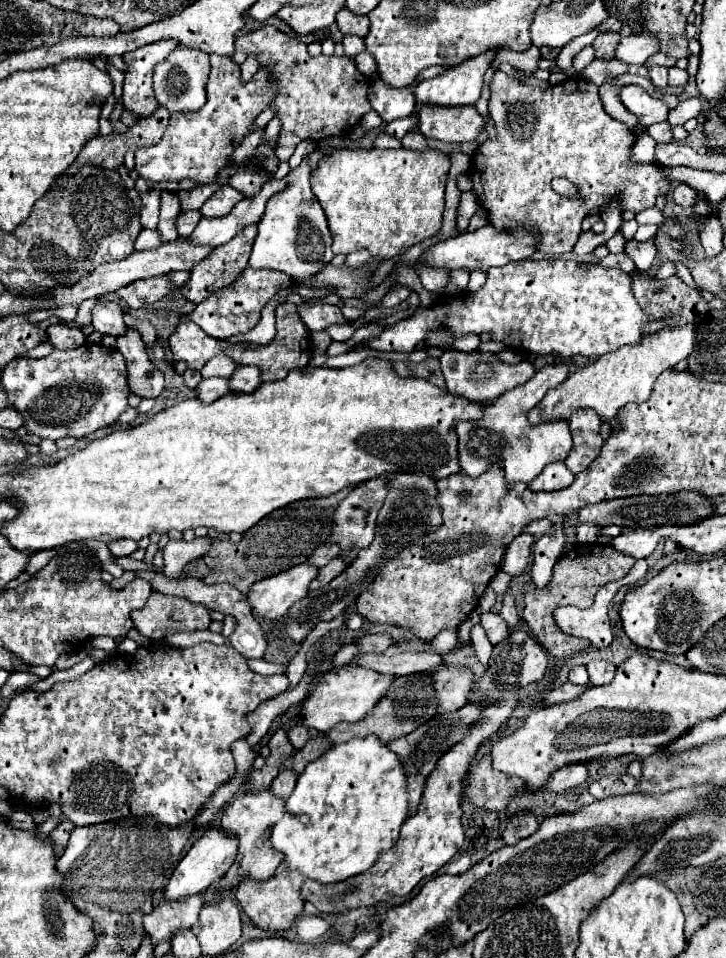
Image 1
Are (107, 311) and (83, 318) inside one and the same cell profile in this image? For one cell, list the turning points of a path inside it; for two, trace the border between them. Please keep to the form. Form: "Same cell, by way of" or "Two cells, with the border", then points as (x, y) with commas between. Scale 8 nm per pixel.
Two cells, with the border (92, 324), (91, 310), (96, 306), (98, 299)

